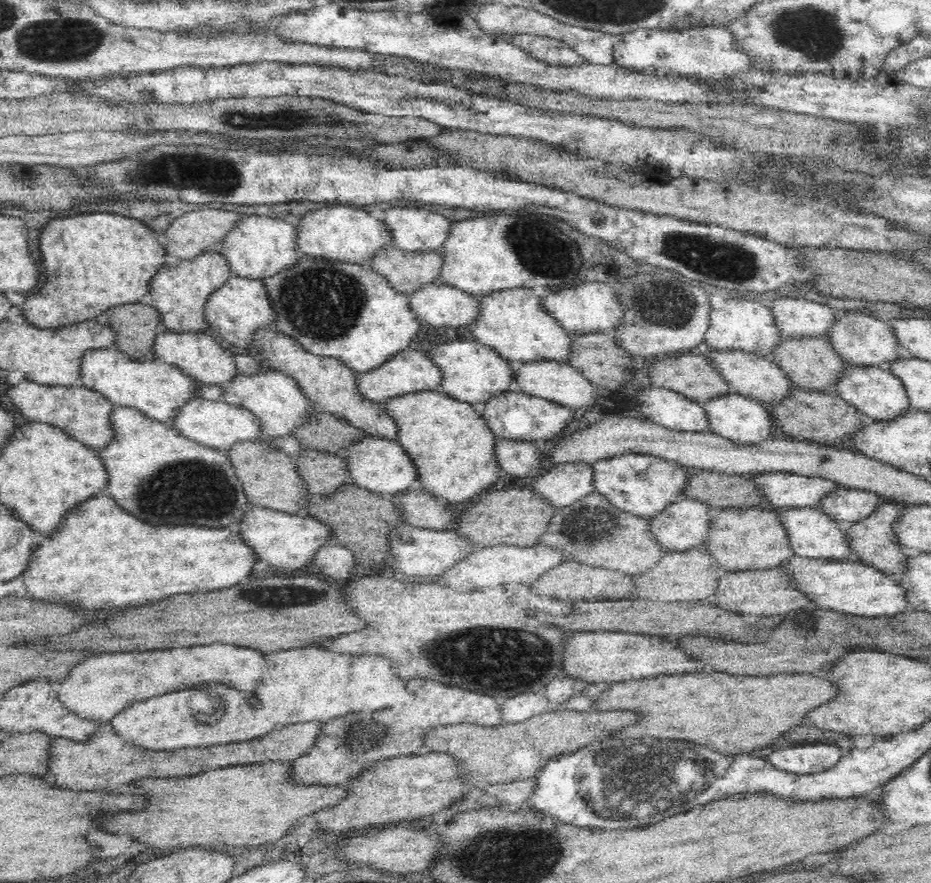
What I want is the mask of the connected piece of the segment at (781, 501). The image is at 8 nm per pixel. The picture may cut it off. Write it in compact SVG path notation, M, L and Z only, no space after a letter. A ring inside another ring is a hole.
M762 472L752 476L751 482L778 511L818 505L822 496L838 487L826 479L789 472Z

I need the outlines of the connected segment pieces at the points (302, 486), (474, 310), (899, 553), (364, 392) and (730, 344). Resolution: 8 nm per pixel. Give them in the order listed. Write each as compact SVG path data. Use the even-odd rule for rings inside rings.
M244 440L234 443L226 451L236 476L243 484L246 499L250 506L277 509L280 512L304 513L302 496L308 493L306 483L296 471L293 457L268 443Z
M440 276L414 290L409 298L410 311L429 326L465 328L478 316L480 300L446 284Z
M884 503L878 505L870 516L844 526L844 536L846 536L847 546L850 547L851 558L860 560L880 572L895 577L902 573L907 555L903 552L902 547L896 543L894 533L891 530L895 517L902 512L902 509L901 504Z
M407 347L395 354L378 367L364 372L356 377L358 394L371 401L385 403L392 397L405 395L410 392L438 390L438 384L442 381L438 367L427 353L418 352Z
M730 298L722 308L711 308L710 325L705 334L707 346L712 349L738 348L770 357L771 349L781 340L770 311L769 304L746 298Z

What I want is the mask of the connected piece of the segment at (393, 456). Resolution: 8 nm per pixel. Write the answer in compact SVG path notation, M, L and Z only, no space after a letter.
M365 435L359 440L354 440L341 456L346 461L346 471L350 482L373 493L390 497L416 486L418 473L410 455L406 454L397 438L388 440Z

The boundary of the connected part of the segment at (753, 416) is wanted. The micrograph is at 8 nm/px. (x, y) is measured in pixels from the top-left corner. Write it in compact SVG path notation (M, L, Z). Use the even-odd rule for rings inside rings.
M728 392L708 400L703 406L708 422L708 430L715 435L722 436L723 439L740 444L758 444L758 442L772 438L772 422L767 406L763 402Z

